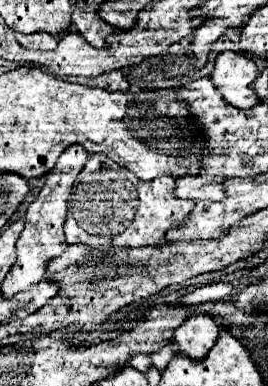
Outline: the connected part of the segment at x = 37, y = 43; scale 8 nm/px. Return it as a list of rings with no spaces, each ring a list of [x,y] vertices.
[[[16,33],[16,41],[26,49],[40,49],[40,51],[52,51],[58,45],[58,39],[48,33],[34,33],[34,35]]]

